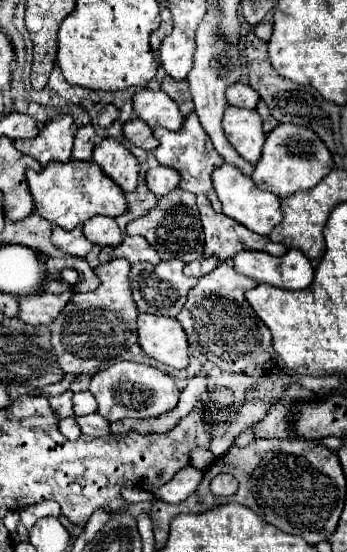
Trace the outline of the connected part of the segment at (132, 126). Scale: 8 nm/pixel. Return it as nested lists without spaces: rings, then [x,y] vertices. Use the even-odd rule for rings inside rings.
[[[132,118],[124,124],[124,136],[128,142],[132,142],[134,146],[140,146],[144,150],[154,150],[158,140],[152,136],[152,128],[142,122],[140,118]]]

